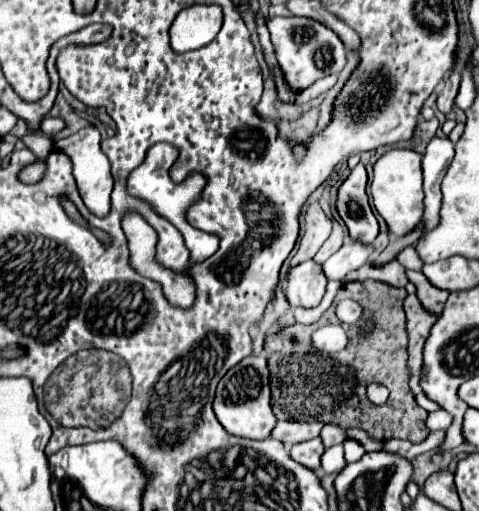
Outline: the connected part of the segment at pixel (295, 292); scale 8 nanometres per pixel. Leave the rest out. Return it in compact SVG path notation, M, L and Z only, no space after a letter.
M305 261L291 269L287 301L293 307L317 307L325 295L327 277L319 263Z

